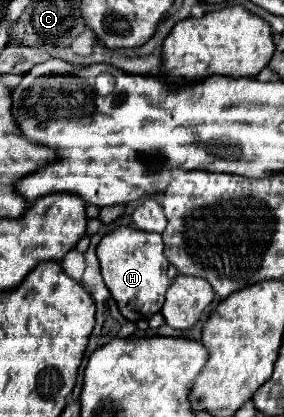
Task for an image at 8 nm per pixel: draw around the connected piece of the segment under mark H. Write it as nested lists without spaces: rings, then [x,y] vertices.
[[[118,226],[102,236],[96,254],[102,268],[102,278],[124,318],[136,322],[138,318],[150,318],[160,312],[164,294],[170,286],[170,278],[166,276],[168,258],[164,256],[164,242],[160,234],[136,230],[132,226]]]

